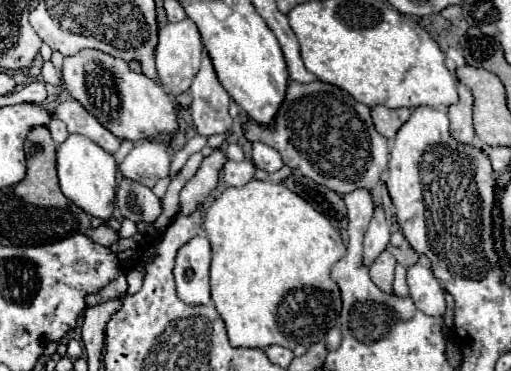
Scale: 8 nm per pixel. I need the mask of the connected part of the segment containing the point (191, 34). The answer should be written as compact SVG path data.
M186 17L178 23L164 25L160 31L160 41L158 41L158 49L156 49L156 69L158 69L158 77L160 77L162 87L170 89L172 95L188 91L192 79L196 77L196 73L200 69L202 49L204 49L202 37L200 37L200 31L192 19Z

